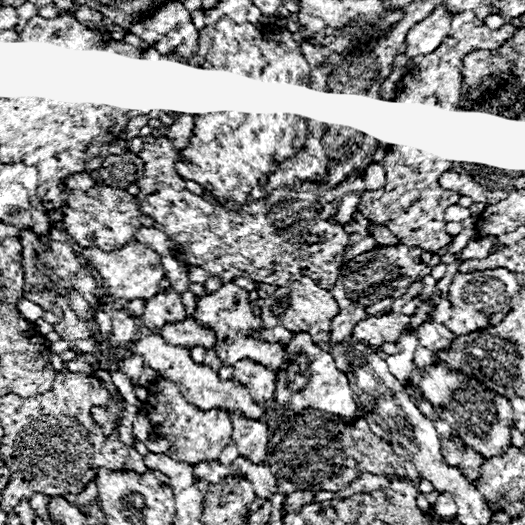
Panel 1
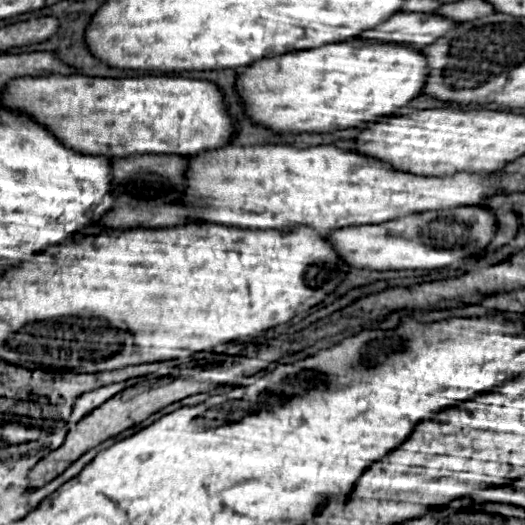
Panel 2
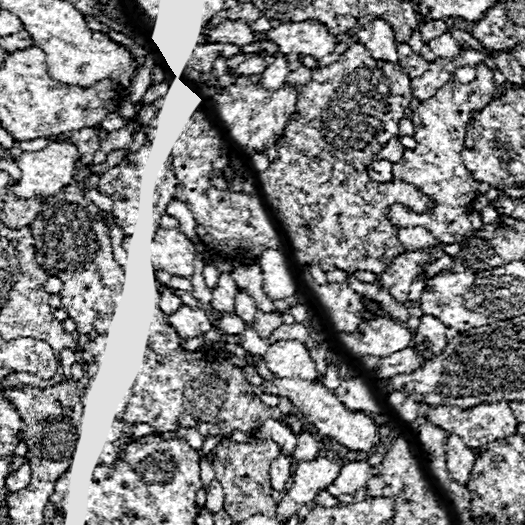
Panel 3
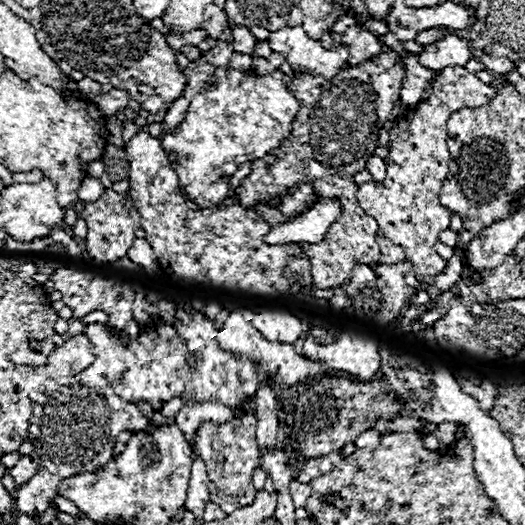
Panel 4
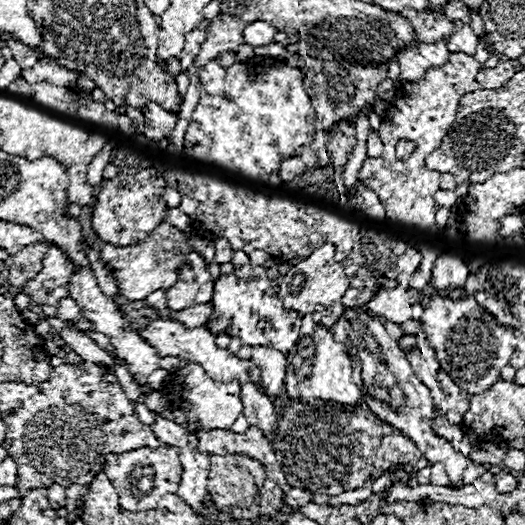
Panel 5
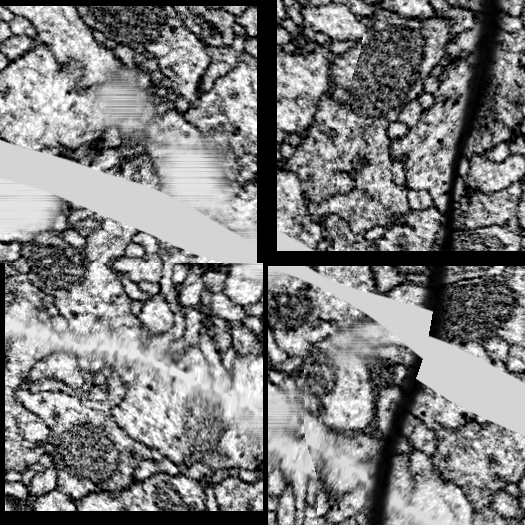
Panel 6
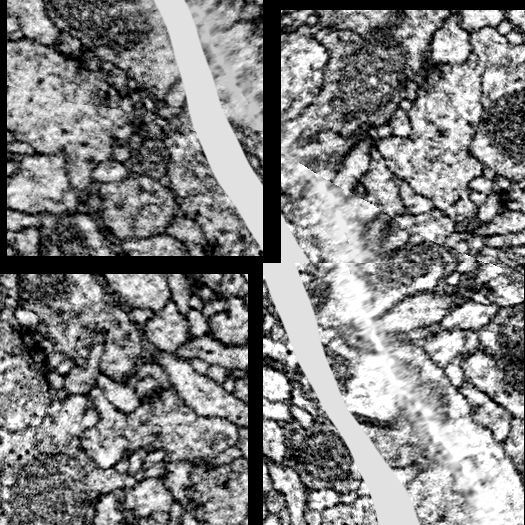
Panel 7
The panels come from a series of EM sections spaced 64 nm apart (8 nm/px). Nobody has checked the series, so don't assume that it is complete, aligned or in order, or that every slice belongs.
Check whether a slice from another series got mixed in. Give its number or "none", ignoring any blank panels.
2

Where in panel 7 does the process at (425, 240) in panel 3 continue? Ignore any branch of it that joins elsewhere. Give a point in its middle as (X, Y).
(415, 205)

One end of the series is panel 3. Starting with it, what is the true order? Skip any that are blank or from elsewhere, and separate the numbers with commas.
3, 6, 4, 7, 1, 5

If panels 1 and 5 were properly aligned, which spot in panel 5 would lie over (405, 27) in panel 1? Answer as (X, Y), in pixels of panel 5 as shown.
(400, 50)

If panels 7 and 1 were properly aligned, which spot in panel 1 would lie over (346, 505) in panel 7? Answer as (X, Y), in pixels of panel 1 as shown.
(335, 500)

